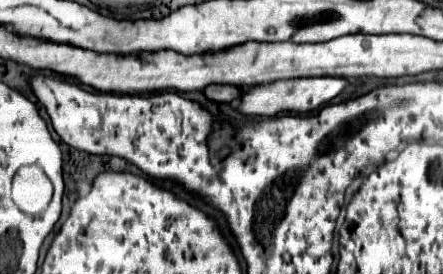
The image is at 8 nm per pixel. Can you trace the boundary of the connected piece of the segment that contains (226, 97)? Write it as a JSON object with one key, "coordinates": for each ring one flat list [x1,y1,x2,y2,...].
{"coordinates":[[215,84,215,86,209,86,203,90,205,96,213,102,219,102,219,104,229,104,231,100,239,98,239,90,233,88,233,86,223,86,223,84]]}

